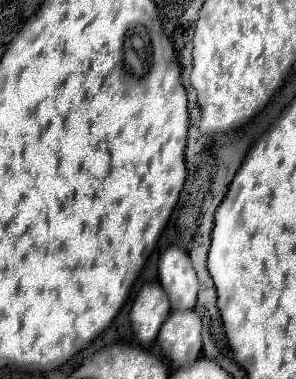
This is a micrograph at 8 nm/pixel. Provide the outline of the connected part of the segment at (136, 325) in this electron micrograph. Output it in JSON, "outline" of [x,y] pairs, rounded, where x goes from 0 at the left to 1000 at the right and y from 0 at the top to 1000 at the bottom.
{"outline":[[[530,741],[490,747],[470,778],[456,784],[436,826],[443,863],[470,910],[503,916],[524,900],[571,826],[578,826],[578,810],[564,794],[564,773],[551,773],[551,757]]]}

